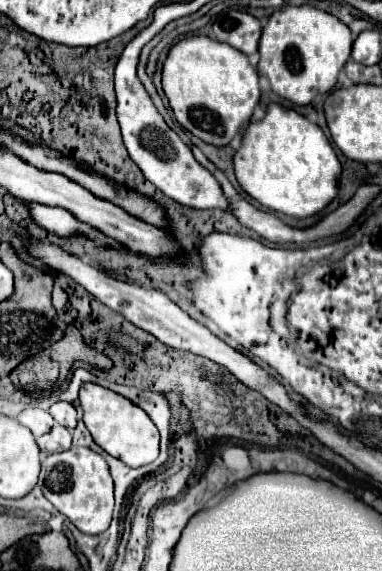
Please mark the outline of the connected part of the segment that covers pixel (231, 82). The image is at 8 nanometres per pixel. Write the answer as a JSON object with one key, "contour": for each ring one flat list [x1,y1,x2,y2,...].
{"contour":[[207,36,183,38,171,48,163,64,163,90,177,122,199,140,217,148,227,146,235,138,261,100,259,74,247,56]]}

